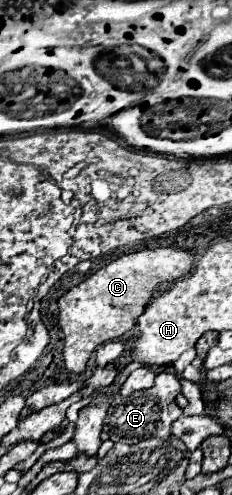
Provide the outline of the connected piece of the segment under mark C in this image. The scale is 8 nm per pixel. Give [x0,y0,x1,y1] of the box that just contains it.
[58,248,192,374]

